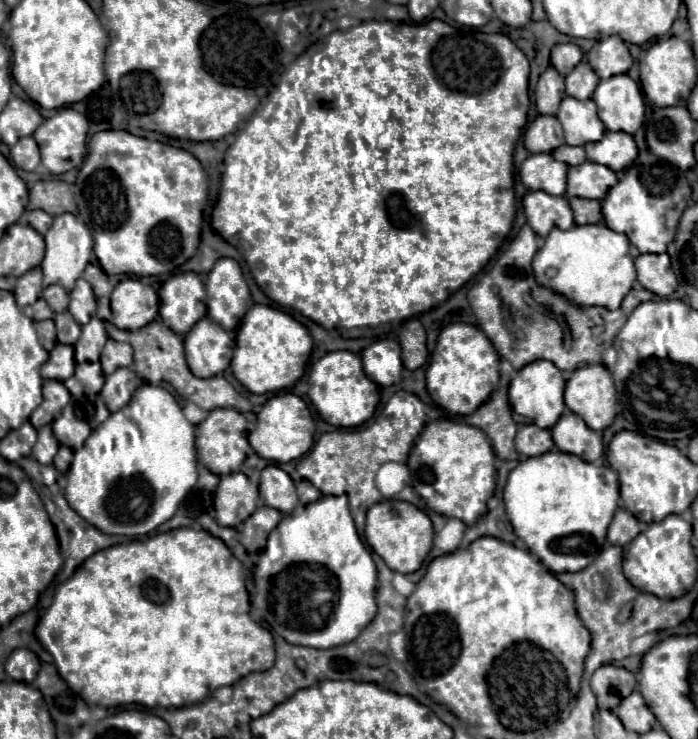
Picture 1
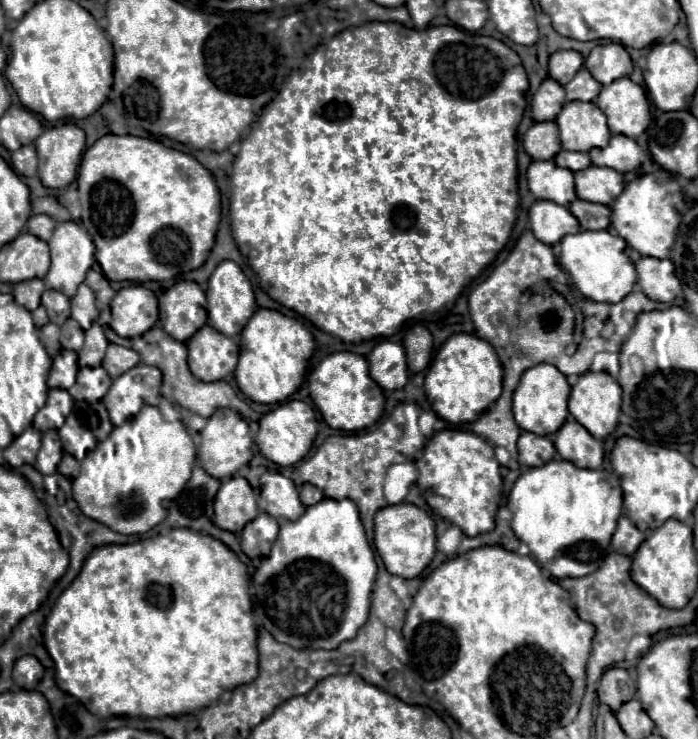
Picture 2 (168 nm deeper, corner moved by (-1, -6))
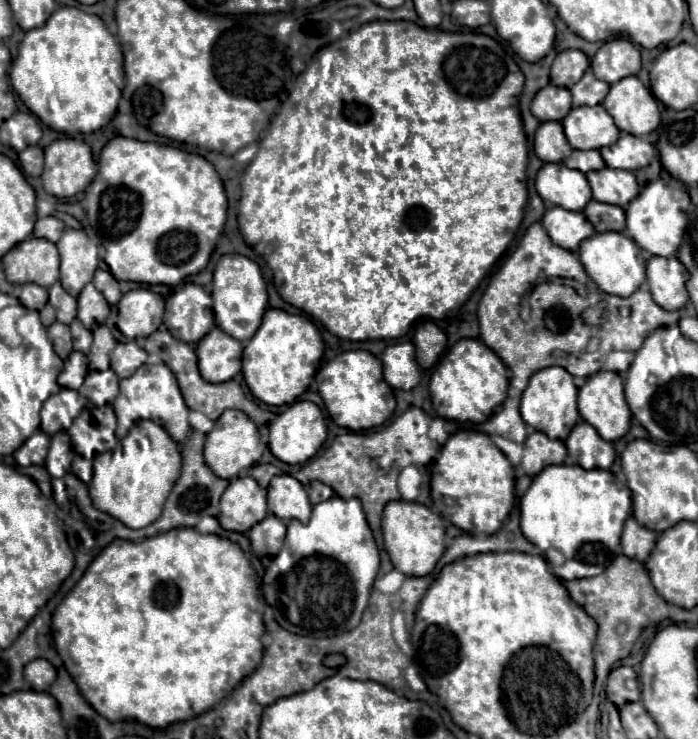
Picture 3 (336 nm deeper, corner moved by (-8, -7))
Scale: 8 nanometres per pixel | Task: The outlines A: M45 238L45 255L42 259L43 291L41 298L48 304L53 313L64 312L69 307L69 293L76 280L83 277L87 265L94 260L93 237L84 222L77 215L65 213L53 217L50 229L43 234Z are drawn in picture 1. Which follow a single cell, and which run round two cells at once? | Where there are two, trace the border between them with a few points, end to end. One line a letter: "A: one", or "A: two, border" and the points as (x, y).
A: two, border (43, 287), (57, 283), (68, 293)

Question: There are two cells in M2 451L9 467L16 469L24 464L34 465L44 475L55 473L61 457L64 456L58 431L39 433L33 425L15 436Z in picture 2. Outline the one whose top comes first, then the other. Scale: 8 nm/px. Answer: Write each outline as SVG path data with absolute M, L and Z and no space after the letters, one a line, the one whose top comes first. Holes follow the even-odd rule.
M33 425L27 427L2 450L6 465L14 469L24 464L34 465L41 440L42 433L39 433Z
M48 430L42 433L41 446L37 452L34 468L41 474L53 474L57 470L61 457L64 456L58 431Z

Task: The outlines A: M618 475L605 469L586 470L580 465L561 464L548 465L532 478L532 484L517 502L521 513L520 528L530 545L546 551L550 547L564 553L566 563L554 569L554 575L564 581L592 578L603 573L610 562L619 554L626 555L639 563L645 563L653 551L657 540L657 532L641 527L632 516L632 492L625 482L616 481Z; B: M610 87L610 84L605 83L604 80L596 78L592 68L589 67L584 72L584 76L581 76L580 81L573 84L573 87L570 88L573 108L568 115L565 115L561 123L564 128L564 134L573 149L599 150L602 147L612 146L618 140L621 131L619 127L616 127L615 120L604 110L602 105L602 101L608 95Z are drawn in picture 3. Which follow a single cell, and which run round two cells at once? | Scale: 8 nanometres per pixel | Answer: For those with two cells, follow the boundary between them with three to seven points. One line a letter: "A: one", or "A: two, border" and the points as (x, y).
A: two, border (631, 515), (624, 520), (620, 532), (621, 553)
B: two, border (601, 104), (581, 105), (573, 108)

